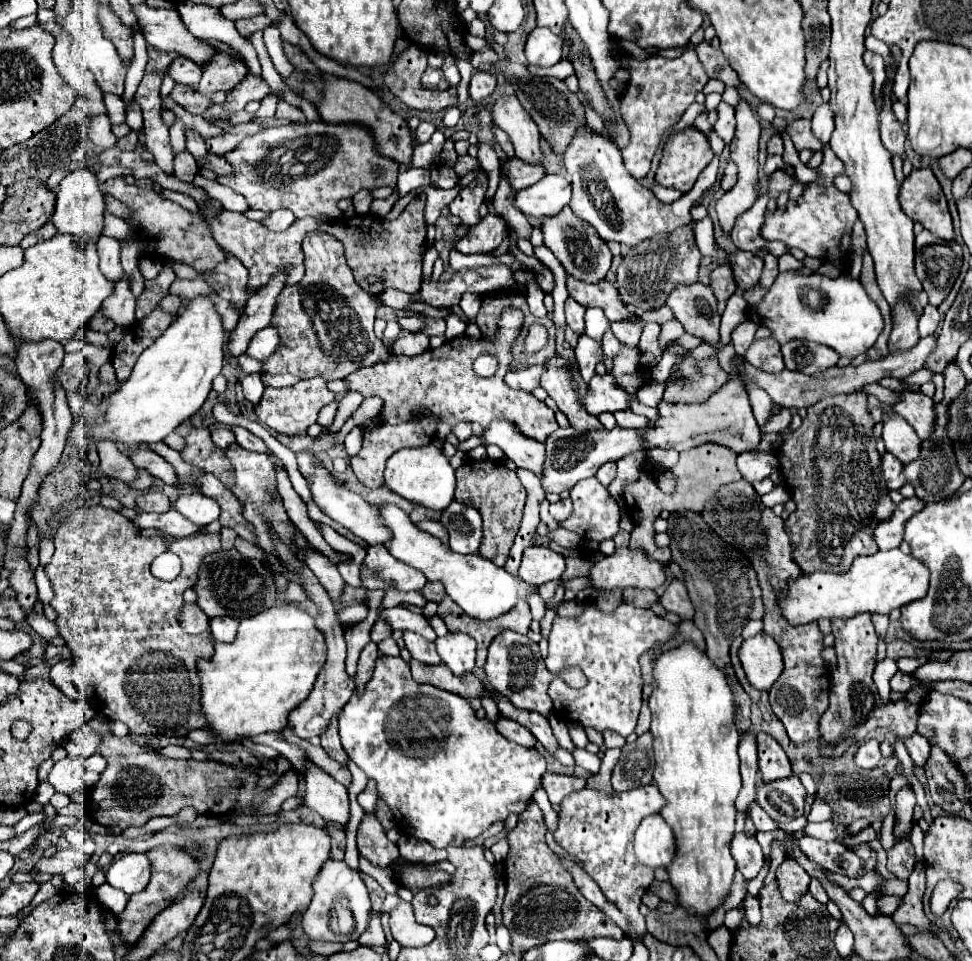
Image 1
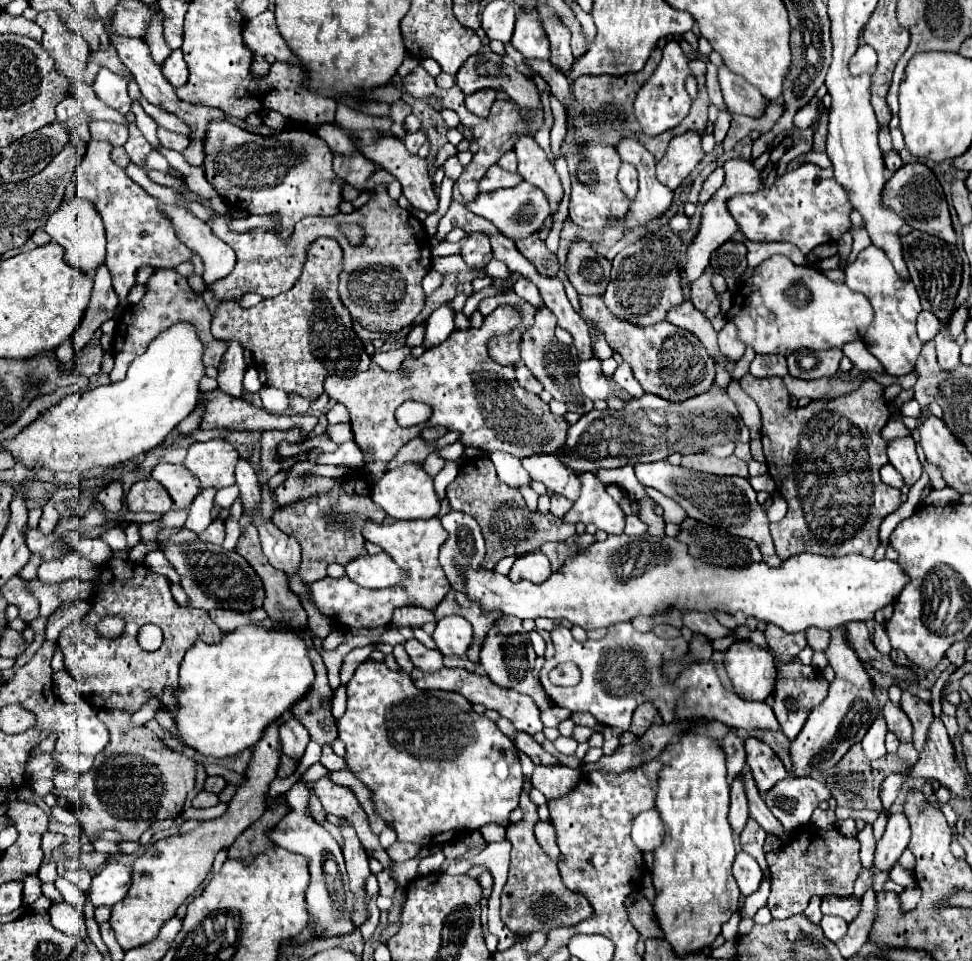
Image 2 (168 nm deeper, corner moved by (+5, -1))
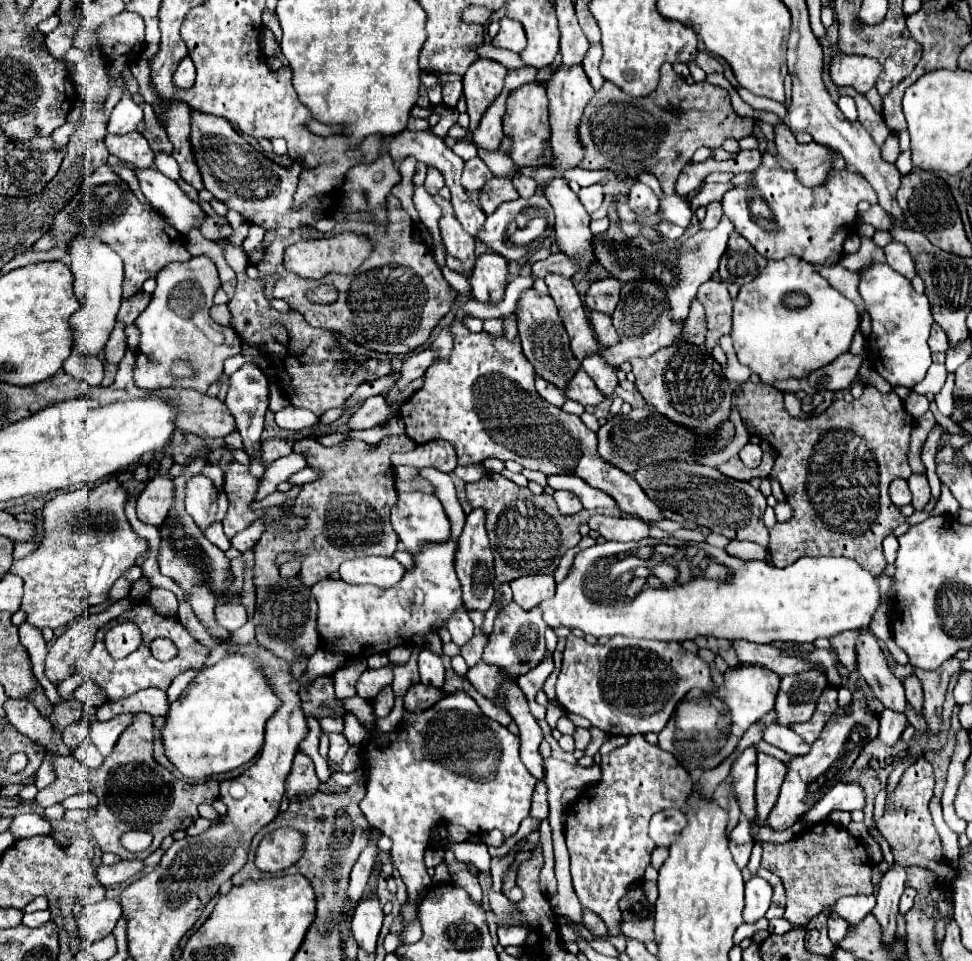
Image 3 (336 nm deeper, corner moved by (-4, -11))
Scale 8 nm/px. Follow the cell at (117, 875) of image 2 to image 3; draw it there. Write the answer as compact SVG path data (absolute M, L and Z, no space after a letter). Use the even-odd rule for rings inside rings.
M105 897L101 903L85 907L83 913L77 917L79 937L83 941L95 943L113 931L119 917L121 917L121 903L117 899Z

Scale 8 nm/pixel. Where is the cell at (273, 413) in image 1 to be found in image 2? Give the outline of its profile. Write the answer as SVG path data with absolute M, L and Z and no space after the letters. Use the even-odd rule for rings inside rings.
M296 393L290 395L290 409L292 409L294 413L306 413L306 411L310 409L310 403L312 403L312 401L308 401L308 399L304 399L304 397L296 397Z

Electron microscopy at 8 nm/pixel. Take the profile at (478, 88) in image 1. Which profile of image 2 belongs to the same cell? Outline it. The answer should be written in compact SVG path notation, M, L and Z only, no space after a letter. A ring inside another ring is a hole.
M482 89L482 91L472 93L472 95L466 97L466 107L478 117L488 117L494 99L496 99L496 91L494 89Z

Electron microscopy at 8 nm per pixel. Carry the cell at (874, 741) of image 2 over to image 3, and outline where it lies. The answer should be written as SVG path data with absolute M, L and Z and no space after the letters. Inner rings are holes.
M885 709L881 715L879 715L879 721L881 721L881 727L879 727L879 739L883 745L891 747L895 745L899 739L901 739L901 733L907 725L907 719L903 713L895 713L891 709Z

